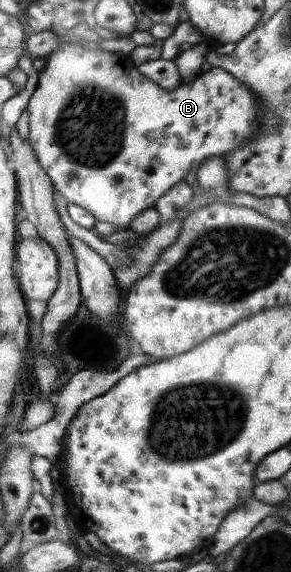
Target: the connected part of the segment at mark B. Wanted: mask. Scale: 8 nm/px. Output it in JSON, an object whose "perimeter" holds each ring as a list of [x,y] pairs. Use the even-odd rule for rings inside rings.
{"perimeter":[[[65,44],[61,49],[57,49],[57,51],[53,51],[48,56],[44,57],[45,65],[43,70],[38,73],[38,84],[37,87],[34,89],[34,92],[31,94],[30,100],[28,101],[28,106],[26,107],[28,114],[29,114],[29,141],[28,143],[31,145],[31,148],[34,149],[35,156],[37,157],[37,161],[42,169],[45,171],[46,175],[49,177],[53,187],[57,190],[63,197],[64,200],[68,204],[73,204],[77,207],[83,207],[83,210],[89,211],[93,217],[95,217],[96,221],[99,222],[107,222],[113,223],[113,225],[127,225],[127,230],[129,230],[128,225],[131,224],[131,221],[137,217],[137,215],[141,214],[141,211],[145,211],[147,209],[151,209],[155,207],[155,202],[166,193],[166,191],[171,190],[171,187],[174,187],[179,181],[183,181],[185,177],[189,174],[192,170],[198,170],[201,166],[201,163],[205,159],[208,159],[212,156],[219,156],[224,157],[227,153],[231,153],[233,151],[237,151],[237,148],[243,148],[243,145],[247,145],[247,143],[251,143],[253,138],[258,136],[260,132],[260,127],[262,123],[260,123],[260,115],[262,114],[262,109],[260,109],[260,99],[254,94],[254,91],[251,91],[244,83],[241,83],[238,79],[235,79],[235,76],[231,75],[228,71],[225,71],[222,67],[212,67],[207,72],[202,72],[195,81],[191,83],[182,83],[179,87],[172,89],[171,91],[167,91],[162,87],[159,87],[158,83],[153,83],[150,79],[147,79],[147,76],[139,73],[139,70],[136,68],[136,65],[131,62],[130,55],[125,53],[115,53],[105,50],[94,50],[94,49],[87,49],[77,44]],[[155,131],[159,131],[161,135],[163,135],[160,139],[151,140],[147,135],[149,133],[155,133]]]}

